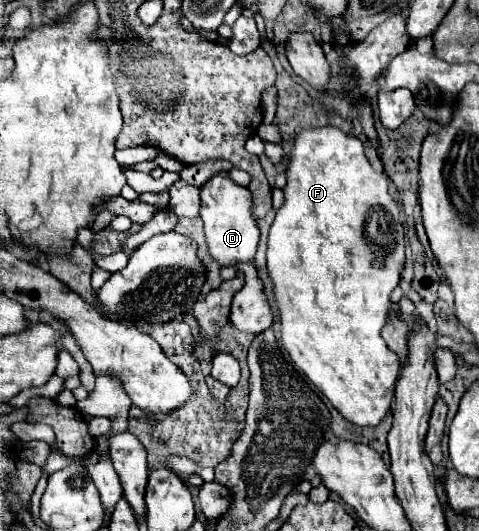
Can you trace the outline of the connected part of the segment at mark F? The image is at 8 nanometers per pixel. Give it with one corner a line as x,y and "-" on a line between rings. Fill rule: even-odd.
331,125
311,127
297,135
285,175
285,201
277,209
267,241
267,273
273,283
273,297
279,309
283,347
291,361
303,369
313,385
347,421
361,427
375,427
391,409
395,381
401,369
397,365
397,355
381,337
381,329
389,323
391,293
399,285
401,271
405,267
405,257
395,255
395,251
405,251
399,203
389,193
389,177
385,171
377,169
363,143
-
375,205
385,207
393,217
395,247
387,255
377,254
376,248
365,239
365,223
371,207

